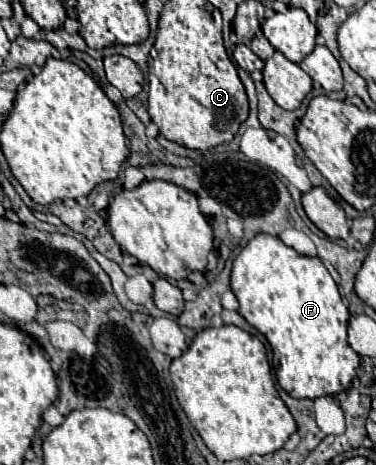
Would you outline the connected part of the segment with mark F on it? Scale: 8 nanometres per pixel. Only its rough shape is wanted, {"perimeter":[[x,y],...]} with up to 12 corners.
{"perimeter":[[258,233],[238,313],[288,395],[350,387],[350,313],[318,257]]}

